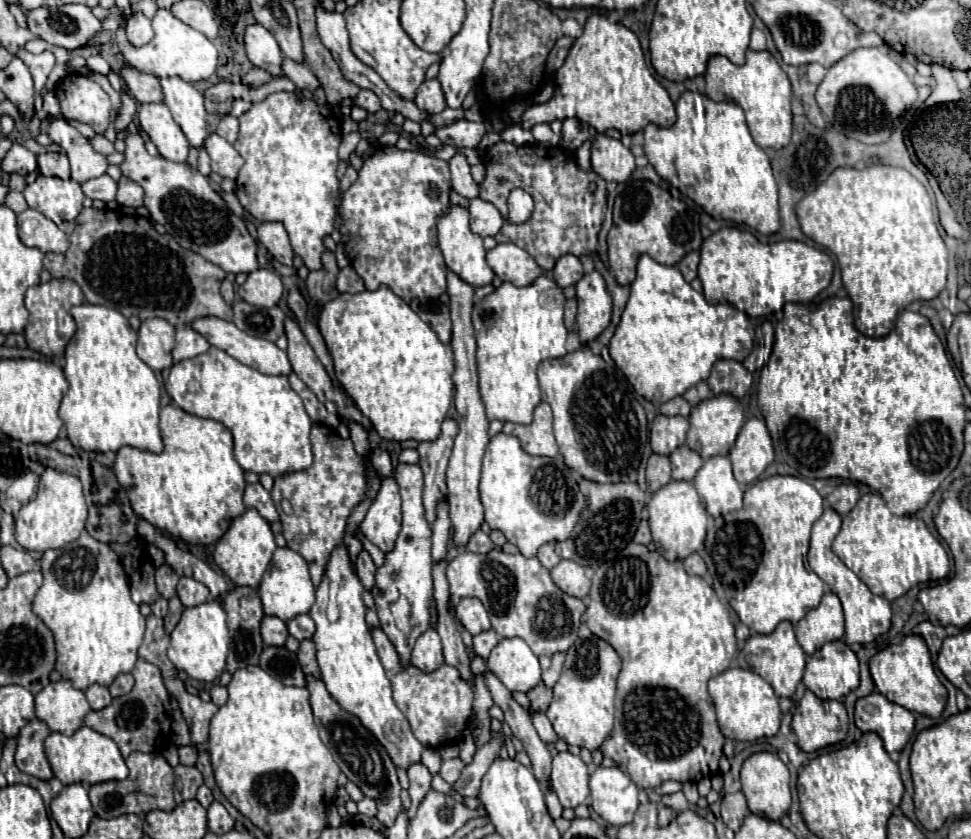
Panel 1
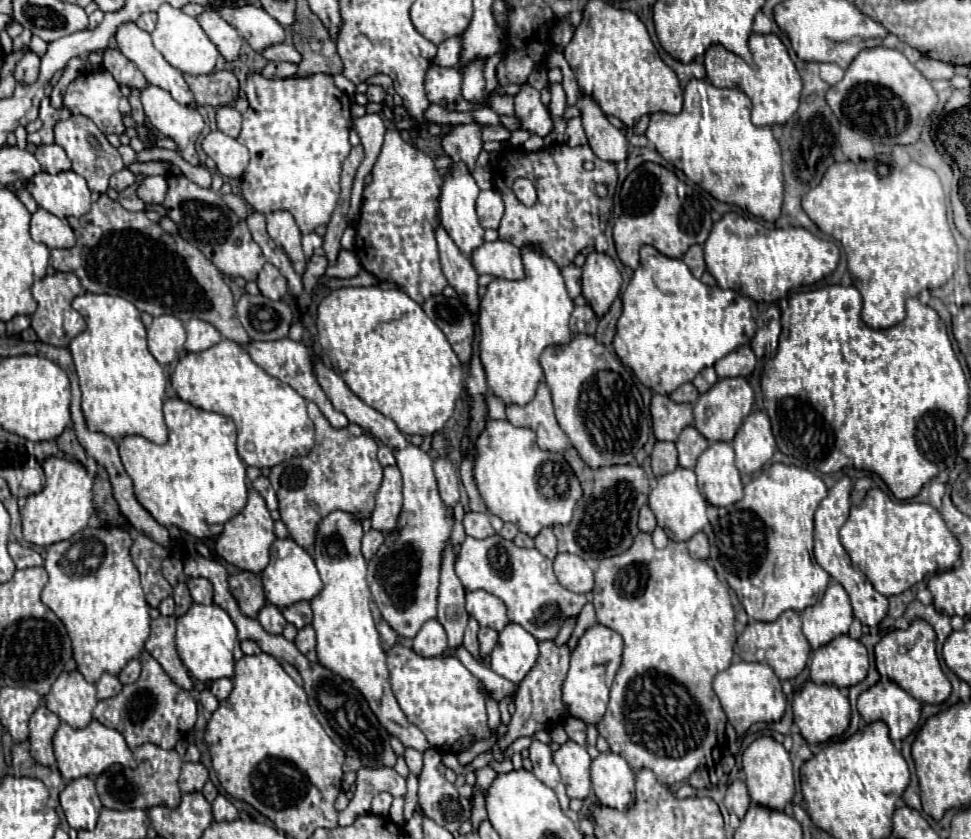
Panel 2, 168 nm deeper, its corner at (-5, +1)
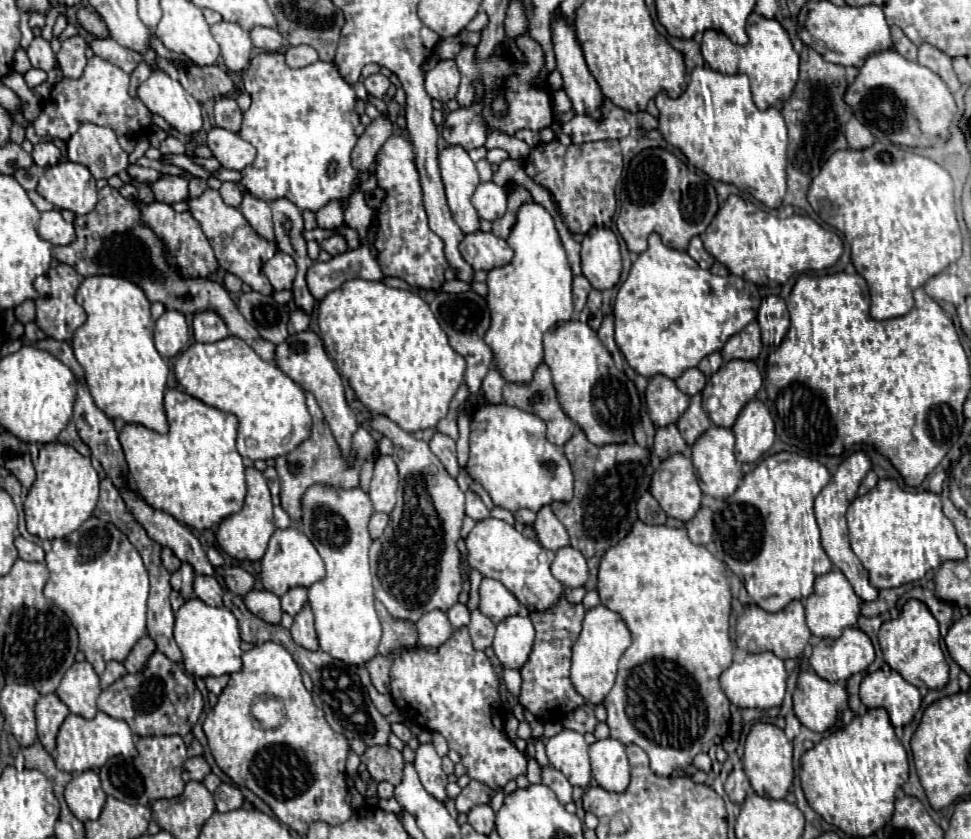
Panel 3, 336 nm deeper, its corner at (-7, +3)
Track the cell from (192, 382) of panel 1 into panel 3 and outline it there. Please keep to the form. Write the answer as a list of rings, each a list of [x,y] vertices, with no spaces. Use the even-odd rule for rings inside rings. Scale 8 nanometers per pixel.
[[[231,335],[217,343],[189,345],[175,363],[175,377],[191,397],[203,401],[205,405],[221,409],[225,413],[233,413],[239,419],[237,449],[239,449],[241,457],[247,457],[249,461],[257,461],[257,459],[267,461],[267,459],[281,457],[283,453],[291,453],[291,449],[295,449],[295,445],[301,445],[311,435],[311,415],[305,405],[303,389],[295,381],[291,381],[275,363],[263,361],[239,337]]]

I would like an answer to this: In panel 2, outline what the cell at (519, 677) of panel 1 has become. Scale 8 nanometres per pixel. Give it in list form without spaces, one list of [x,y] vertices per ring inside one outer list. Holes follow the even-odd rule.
[[[509,623],[491,653],[491,669],[501,677],[519,683],[537,661],[537,639],[517,623]]]

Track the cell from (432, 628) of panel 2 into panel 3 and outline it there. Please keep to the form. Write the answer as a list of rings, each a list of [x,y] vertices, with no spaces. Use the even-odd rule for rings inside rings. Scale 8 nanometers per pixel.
[[[429,611],[425,613],[417,623],[417,635],[419,645],[425,647],[441,647],[453,633],[451,623],[443,611]]]

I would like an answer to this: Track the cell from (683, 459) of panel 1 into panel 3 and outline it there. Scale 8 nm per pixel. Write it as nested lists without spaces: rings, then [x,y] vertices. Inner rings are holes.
[[[693,395],[689,409],[677,421],[677,429],[681,431],[685,443],[693,445],[709,427],[711,427],[711,421],[701,407],[701,395]]]

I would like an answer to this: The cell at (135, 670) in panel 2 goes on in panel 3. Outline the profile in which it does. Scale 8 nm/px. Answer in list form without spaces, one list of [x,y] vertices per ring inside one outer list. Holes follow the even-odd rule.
[[[145,635],[143,639],[139,639],[139,643],[131,649],[131,653],[127,655],[127,659],[123,661],[127,673],[139,673],[139,669],[143,669],[143,665],[147,663],[147,659],[151,657],[153,651],[155,651],[155,643],[151,641],[149,635]]]

